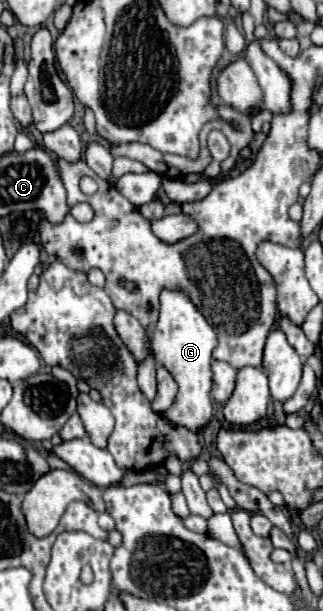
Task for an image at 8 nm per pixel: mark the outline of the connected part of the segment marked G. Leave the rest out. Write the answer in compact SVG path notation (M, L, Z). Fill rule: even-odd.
M162 290L160 294L160 320L152 332L152 350L156 360L174 376L178 394L174 404L164 412L172 422L200 432L212 418L212 350L218 340L212 326L180 290Z

